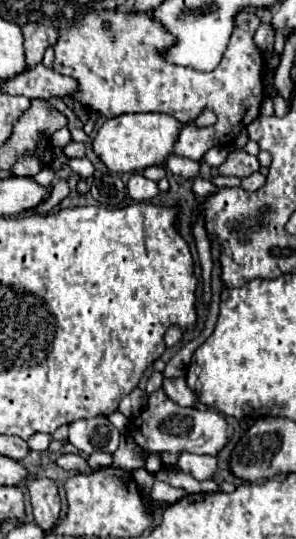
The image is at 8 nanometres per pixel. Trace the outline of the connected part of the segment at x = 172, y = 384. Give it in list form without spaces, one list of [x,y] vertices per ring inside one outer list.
[[[164,378],[162,382],[162,390],[166,392],[166,396],[180,404],[180,406],[194,406],[196,404],[196,394],[186,386],[184,378]]]

